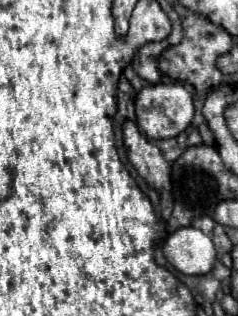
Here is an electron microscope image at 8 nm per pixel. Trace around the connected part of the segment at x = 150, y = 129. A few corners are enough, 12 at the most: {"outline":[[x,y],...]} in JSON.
{"outline":[[153,84],[135,96],[149,140],[175,138],[193,118],[183,84]]}

